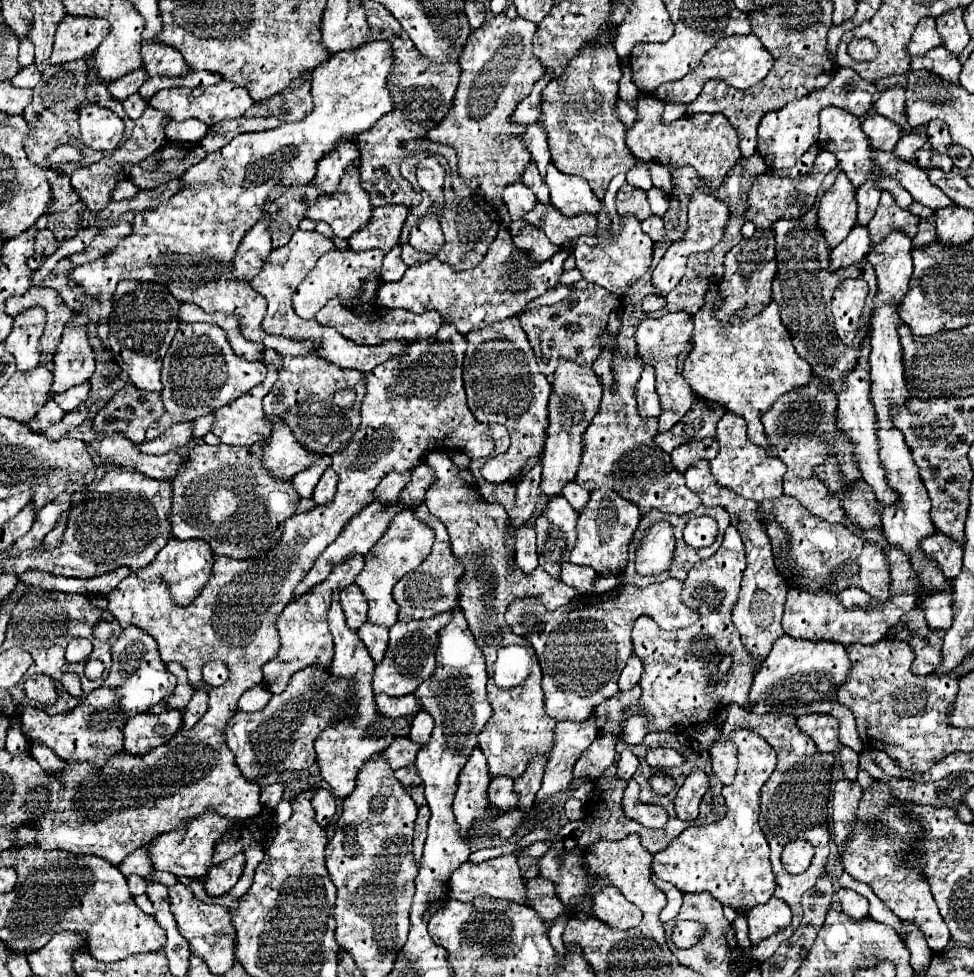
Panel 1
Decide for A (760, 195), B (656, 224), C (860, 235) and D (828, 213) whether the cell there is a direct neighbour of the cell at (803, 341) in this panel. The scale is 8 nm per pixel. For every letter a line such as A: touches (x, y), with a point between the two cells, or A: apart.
A: touches (794, 218)
B: apart
C: touches (843, 267)
D: touches (820, 228)

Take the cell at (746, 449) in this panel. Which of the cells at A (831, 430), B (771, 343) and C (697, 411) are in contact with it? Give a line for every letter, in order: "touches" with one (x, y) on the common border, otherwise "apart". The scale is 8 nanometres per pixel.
A: touches (784, 465)
B: touches (746, 431)
C: touches (716, 425)

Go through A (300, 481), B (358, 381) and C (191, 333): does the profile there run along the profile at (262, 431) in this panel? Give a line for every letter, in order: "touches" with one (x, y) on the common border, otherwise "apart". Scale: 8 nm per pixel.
A: apart
B: touches (271, 387)
C: touches (244, 392)

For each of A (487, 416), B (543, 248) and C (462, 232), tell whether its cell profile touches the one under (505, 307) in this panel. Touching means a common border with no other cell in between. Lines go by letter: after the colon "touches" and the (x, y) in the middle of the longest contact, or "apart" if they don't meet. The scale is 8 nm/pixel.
A: touches (490, 324)
B: touches (536, 262)
C: touches (476, 264)

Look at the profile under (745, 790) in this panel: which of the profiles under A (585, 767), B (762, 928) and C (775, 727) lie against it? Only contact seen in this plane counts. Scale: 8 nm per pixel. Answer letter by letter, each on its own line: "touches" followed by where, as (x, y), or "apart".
A: apart
B: touches (759, 905)
C: touches (765, 781)

